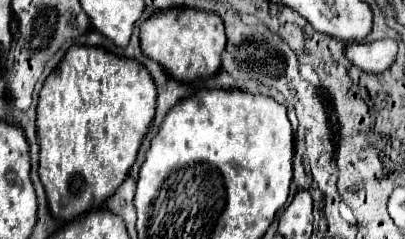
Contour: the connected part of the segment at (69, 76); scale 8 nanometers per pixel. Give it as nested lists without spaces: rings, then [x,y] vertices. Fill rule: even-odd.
[[[70,46],[58,68],[46,78],[38,98],[40,180],[44,184],[54,220],[72,222],[84,212],[100,208],[128,176],[138,148],[156,112],[156,84],[146,66],[126,60],[96,46]]]

